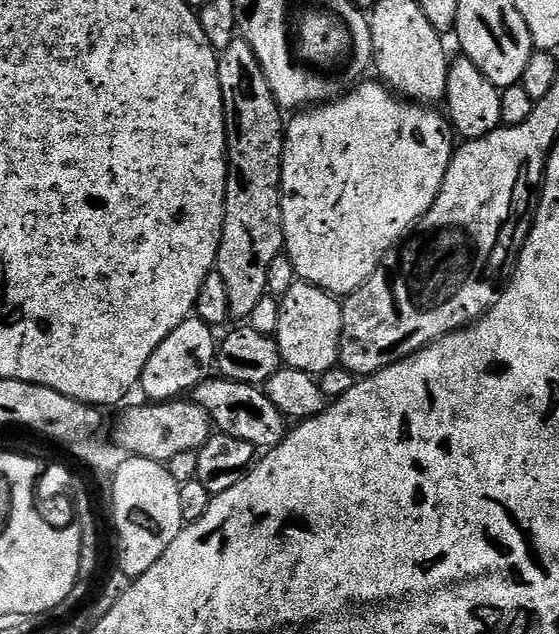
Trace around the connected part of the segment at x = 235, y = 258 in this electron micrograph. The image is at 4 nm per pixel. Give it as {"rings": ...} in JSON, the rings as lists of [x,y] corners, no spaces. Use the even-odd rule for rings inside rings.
{"rings":[[[243,38],[230,42],[219,53],[220,85],[224,99],[224,125],[228,131],[228,181],[226,182],[226,202],[224,203],[224,225],[218,246],[215,272],[222,274],[226,282],[226,294],[230,297],[229,317],[236,322],[247,321],[248,315],[258,306],[258,301],[268,295],[266,277],[274,258],[284,252],[284,227],[280,209],[280,171],[284,157],[284,130],[286,127],[282,109],[272,97],[266,74],[258,62],[258,54]]]}

